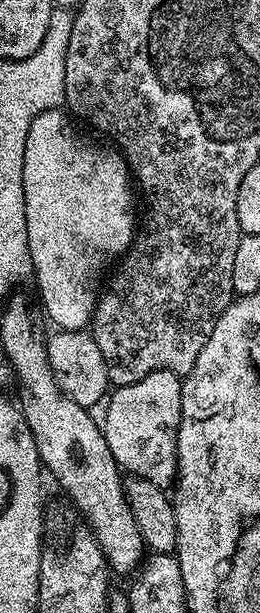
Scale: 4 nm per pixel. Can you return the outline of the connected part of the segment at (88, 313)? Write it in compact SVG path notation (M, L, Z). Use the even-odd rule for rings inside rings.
M54 109L39 113L39 117L31 121L21 162L21 188L29 234L29 261L34 268L41 267L41 295L58 328L79 331L88 328L93 317L98 296L97 271L104 269L105 262L112 255L124 255L133 242L135 191L131 186L131 172L125 156L108 146L96 147L93 143L84 143L68 118L70 116L64 110Z

